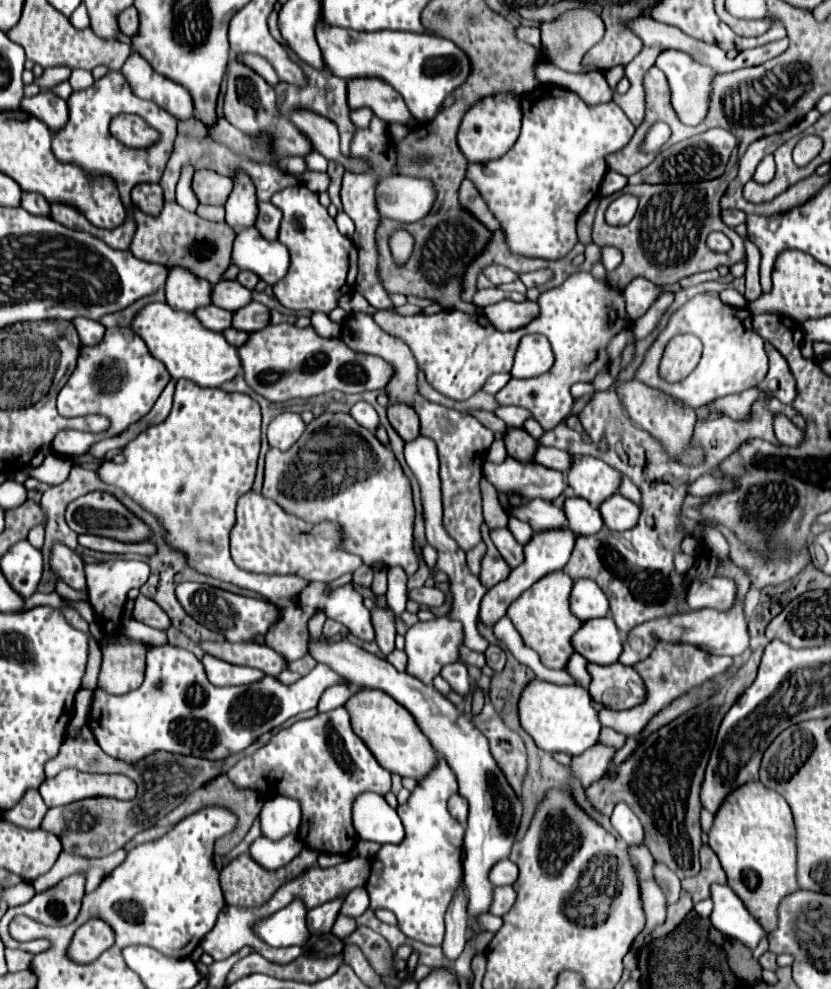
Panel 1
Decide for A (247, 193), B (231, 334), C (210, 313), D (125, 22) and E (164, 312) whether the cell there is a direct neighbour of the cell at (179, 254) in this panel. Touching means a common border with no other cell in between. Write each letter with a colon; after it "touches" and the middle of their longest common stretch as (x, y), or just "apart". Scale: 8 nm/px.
A: touches (230, 225)
B: apart
C: apart
D: apart
E: apart

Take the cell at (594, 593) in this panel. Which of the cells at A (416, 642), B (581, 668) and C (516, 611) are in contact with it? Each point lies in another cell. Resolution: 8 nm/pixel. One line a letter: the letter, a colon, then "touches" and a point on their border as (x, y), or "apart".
A: apart
B: apart
C: touches (570, 607)

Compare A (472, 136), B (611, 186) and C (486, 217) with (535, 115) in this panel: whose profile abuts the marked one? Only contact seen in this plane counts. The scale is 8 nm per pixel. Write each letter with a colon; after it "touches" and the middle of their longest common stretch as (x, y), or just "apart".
A: touches (512, 145)
B: touches (600, 184)
C: touches (485, 201)

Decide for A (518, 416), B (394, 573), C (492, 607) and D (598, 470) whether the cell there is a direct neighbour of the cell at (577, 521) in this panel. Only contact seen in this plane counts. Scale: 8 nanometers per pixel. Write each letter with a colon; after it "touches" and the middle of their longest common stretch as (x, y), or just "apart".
A: apart
B: apart
C: touches (571, 531)
D: touches (586, 501)

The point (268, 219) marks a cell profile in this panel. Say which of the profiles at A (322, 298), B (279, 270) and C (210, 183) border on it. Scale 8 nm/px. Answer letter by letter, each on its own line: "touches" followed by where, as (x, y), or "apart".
A: touches (281, 218)
B: touches (263, 236)
C: apart

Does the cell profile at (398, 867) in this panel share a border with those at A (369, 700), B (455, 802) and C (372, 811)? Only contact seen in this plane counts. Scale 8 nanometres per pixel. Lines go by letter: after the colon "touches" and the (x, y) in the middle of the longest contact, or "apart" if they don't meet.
A: touches (429, 772)
B: touches (450, 813)
C: touches (403, 829)

